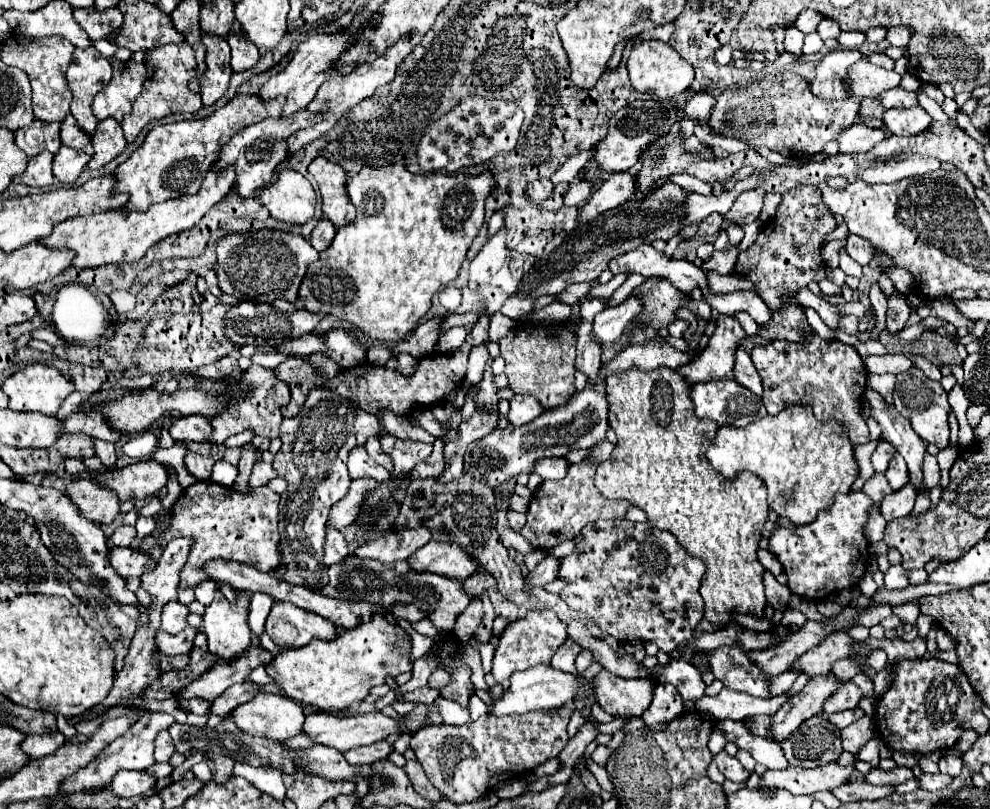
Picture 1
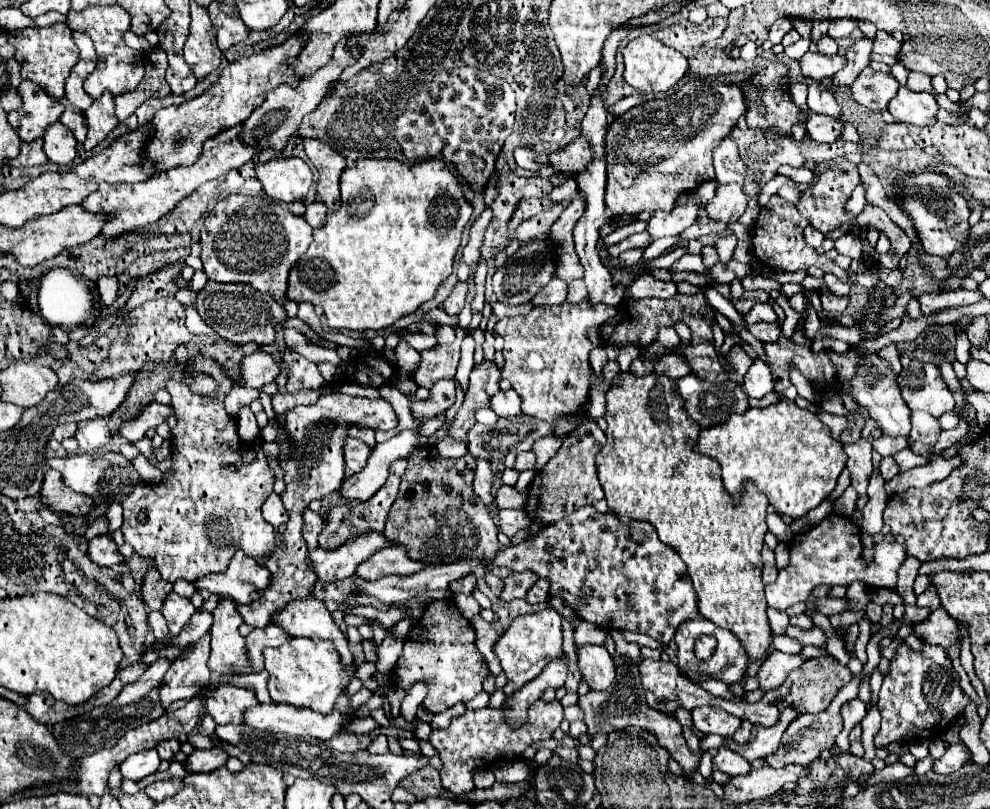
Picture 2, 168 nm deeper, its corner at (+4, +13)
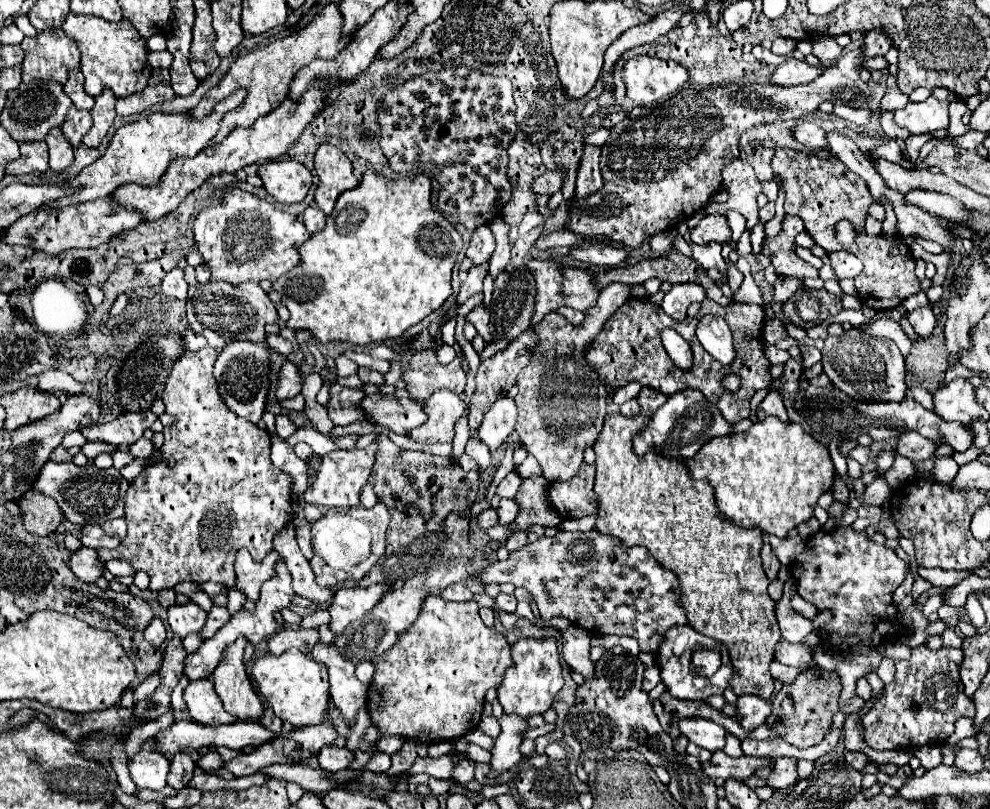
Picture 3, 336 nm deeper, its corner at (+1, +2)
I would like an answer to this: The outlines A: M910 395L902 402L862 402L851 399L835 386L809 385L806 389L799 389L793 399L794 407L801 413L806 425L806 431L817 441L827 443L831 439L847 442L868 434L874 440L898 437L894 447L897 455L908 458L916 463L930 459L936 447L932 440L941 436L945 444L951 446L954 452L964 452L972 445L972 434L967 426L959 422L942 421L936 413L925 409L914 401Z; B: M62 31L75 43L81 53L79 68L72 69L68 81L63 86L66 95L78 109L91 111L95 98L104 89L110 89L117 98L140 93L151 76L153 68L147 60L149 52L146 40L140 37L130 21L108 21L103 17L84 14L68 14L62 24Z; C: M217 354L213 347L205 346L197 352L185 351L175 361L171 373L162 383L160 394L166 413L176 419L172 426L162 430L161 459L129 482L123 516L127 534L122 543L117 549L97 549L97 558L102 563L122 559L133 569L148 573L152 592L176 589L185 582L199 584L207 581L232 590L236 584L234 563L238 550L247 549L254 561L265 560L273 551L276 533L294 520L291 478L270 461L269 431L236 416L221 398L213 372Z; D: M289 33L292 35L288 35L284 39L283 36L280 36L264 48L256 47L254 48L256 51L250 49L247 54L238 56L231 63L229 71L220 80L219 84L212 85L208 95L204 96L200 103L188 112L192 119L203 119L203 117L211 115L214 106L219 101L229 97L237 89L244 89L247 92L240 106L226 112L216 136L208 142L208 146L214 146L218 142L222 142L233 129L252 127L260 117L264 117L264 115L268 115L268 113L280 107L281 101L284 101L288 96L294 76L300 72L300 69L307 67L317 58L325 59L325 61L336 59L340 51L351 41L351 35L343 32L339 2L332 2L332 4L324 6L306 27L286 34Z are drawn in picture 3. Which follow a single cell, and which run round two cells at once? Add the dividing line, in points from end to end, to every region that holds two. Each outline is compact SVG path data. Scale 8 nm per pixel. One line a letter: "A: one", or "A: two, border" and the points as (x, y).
A: two, border (898, 437), (902, 432), (915, 430), (931, 440)
B: two, border (79, 68), (84, 77), (83, 89), (94, 98)
C: one
D: one

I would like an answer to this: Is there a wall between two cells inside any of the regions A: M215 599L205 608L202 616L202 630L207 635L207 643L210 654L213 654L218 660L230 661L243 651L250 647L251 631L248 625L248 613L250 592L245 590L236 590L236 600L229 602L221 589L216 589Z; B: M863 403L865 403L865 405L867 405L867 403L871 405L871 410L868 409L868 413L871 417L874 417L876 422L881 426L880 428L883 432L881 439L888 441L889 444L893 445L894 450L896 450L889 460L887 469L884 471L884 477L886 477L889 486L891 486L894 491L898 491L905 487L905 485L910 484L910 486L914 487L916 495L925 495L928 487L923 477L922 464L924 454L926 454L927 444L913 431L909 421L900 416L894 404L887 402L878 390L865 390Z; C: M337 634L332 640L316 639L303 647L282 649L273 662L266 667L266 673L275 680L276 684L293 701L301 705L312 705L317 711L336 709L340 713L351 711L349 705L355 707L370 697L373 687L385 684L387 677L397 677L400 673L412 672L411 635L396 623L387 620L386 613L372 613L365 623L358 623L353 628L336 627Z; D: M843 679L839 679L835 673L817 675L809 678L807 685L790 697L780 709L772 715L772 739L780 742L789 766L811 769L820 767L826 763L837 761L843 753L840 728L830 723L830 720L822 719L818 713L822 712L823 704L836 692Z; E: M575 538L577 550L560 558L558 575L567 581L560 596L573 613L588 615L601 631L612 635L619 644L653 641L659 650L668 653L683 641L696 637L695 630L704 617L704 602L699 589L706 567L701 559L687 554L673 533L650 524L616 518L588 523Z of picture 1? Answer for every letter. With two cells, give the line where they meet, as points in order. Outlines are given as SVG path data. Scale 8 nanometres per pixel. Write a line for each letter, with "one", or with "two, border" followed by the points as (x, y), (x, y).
A: one
B: two, border (896, 453), (899, 453), (905, 462), (909, 483)
C: one
D: two, border (817, 716), (814, 715), (805, 719), (780, 742)
E: one

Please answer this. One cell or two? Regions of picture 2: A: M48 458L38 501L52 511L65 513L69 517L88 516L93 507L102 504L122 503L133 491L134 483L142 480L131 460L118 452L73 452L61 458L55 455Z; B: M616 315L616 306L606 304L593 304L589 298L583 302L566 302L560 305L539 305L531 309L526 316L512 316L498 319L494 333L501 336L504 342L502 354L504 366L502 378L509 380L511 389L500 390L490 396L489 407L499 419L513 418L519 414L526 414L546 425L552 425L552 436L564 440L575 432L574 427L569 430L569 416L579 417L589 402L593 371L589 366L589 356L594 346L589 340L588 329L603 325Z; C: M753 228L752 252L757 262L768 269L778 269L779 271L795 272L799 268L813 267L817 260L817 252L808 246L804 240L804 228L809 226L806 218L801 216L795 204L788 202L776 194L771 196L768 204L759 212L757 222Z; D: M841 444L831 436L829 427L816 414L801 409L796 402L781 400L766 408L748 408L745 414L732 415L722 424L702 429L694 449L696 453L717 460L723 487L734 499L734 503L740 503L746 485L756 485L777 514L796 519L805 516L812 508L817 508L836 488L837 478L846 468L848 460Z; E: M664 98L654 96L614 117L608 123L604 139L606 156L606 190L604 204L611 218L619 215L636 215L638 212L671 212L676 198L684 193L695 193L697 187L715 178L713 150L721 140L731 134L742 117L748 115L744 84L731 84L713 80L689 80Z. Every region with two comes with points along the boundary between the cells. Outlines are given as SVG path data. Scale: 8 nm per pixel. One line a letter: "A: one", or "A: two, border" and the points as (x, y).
A: two, border (47, 468), (54, 469), (60, 475), (61, 482), (74, 492), (83, 493), (92, 507)
B: two, border (512, 386), (512, 389), (520, 399), (521, 413)
C: one
D: one
E: one

